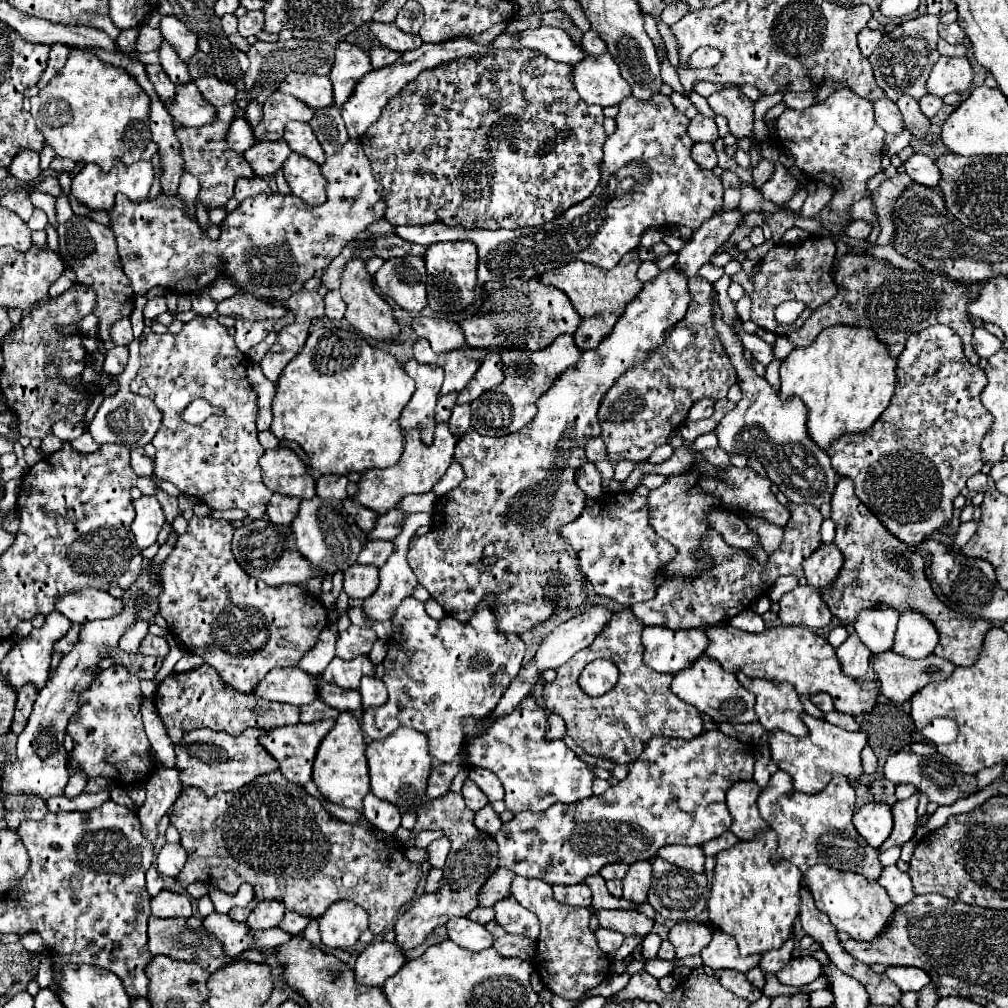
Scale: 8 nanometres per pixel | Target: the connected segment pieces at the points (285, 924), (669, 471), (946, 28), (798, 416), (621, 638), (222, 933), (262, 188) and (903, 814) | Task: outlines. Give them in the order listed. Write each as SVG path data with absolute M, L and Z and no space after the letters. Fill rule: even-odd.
M287 911L285 913L285 917L281 919L281 923L277 925L279 929L283 929L283 931L287 931L287 933L301 933L305 927L307 927L307 923L309 923L309 919L307 917L299 917L297 913L291 913L291 911Z
M683 447L675 449L673 457L669 461L665 461L663 465L655 465L655 471L659 471L663 477L671 477L671 475L681 475L687 469L691 469L693 465L693 453L695 451L687 451Z
M957 23L939 25L939 35L949 43L965 43L965 31Z
M715 289L711 291L711 317L713 317L713 329L717 331L717 337L721 339L737 371L737 383L743 393L735 409L729 411L715 427L719 441L717 445L727 455L737 453L737 455L745 455L747 459L757 459L765 467L767 477L779 487L779 491L785 497L789 497L789 501L807 503L813 507L821 507L823 503L829 503L833 489L837 485L837 473L831 467L829 455L823 453L819 447L815 447L811 439L807 439L803 403L795 399L779 401L779 393L773 391L763 377L755 375L753 367L747 363L743 355L743 345L739 337L723 321L723 313L719 309L719 299Z
M629 607L615 611L597 641L591 647L581 649L579 653L575 653L575 657L571 657L571 661L561 665L557 669L557 679L553 683L547 683L543 689L545 709L563 717L567 735L591 757L609 759L619 765L635 761L645 743L655 735L693 739L703 733L701 713L693 705L687 705L671 693L673 675L655 673L643 663L643 627L643 621L637 619ZM593 659L611 659L619 667L617 685L603 697L589 697L577 683L583 667Z
M211 913L203 919L203 925L209 933L215 933L219 941L223 941L223 947L227 949L229 957L237 957L239 953L251 949L255 945L255 939L249 933L249 927L245 923L235 923L229 919L229 915Z
M261 177L243 179L243 181L237 181L237 185L235 185L235 199L237 201L243 201L247 197L255 197L259 193L271 193L271 187Z
M917 795L905 799L905 801L897 801L893 805L893 821L895 821L893 833L883 841L881 849L889 849L893 845L903 845L915 835L915 827L917 827Z

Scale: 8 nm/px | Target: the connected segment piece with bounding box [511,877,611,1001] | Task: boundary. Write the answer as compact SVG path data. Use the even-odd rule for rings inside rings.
M515 877L511 883L511 895L541 921L541 935L537 939L537 955L533 965L541 975L547 989L563 999L577 1001L585 991L597 987L609 977L609 957L599 949L593 931L589 929L589 909L575 909L559 905L551 893L551 885L533 877Z

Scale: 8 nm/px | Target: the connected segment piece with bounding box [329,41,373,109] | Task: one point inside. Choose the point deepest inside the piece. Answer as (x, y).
(351, 62)

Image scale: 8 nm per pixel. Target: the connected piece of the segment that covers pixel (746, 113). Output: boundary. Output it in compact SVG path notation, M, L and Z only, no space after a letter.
M725 87L723 91L713 93L707 101L717 115L727 117L729 131L737 139L751 139L753 145L759 145L753 135L753 101L743 95L739 87Z

